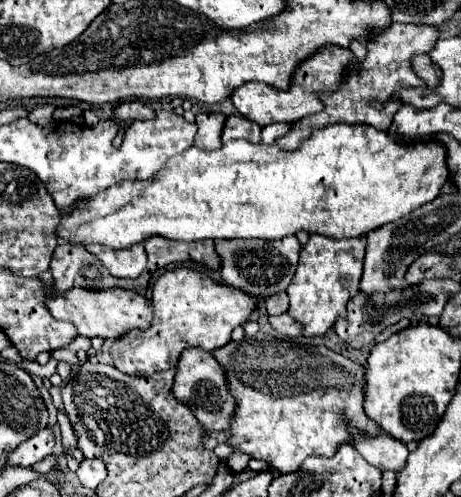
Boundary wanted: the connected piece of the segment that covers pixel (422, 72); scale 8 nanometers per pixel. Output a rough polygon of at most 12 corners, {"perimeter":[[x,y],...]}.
{"perimeter":[[427,54],[411,58],[415,74],[431,88],[439,84],[441,70]]}

